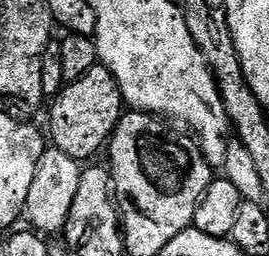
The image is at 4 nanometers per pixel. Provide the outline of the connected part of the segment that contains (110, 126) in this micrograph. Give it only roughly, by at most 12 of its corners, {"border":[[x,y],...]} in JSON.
{"border":[[109,68],[50,106],[50,145],[76,160],[110,143],[125,113]]}

